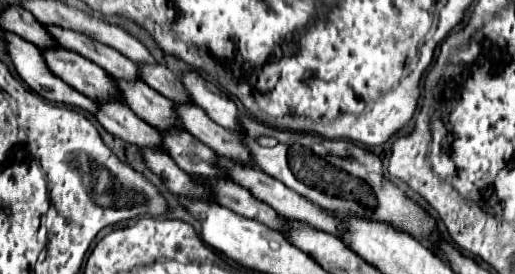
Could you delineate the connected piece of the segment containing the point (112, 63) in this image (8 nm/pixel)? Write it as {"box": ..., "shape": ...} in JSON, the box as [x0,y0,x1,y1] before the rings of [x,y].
{"box":[45,25,139,81],"shape":[[[45,25],[47,33],[65,49],[71,49],[79,55],[83,55],[85,59],[97,63],[101,69],[105,69],[111,77],[115,79],[127,79],[133,81],[139,77],[137,73],[137,65],[133,61],[129,61],[125,55],[121,55],[117,49],[99,43],[97,39],[67,29],[67,27],[59,27],[59,25]]]}

